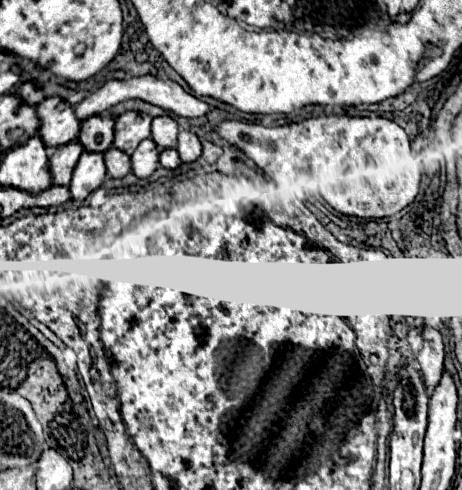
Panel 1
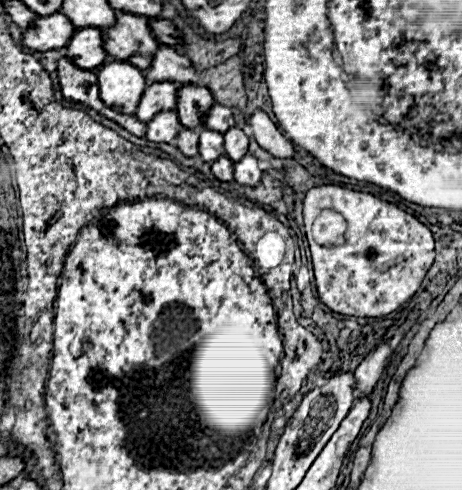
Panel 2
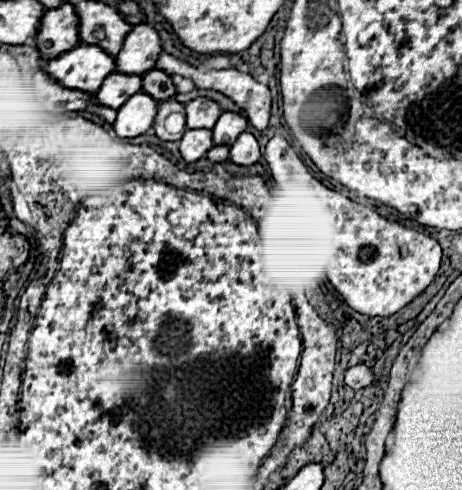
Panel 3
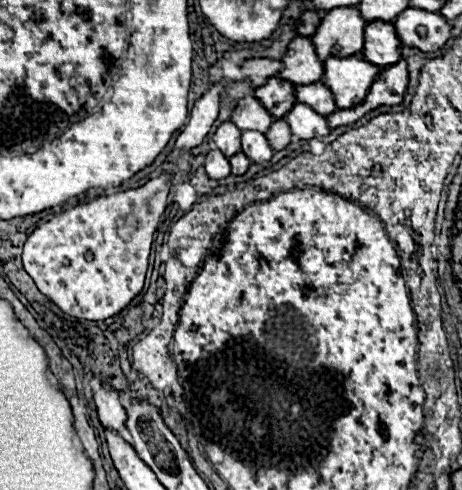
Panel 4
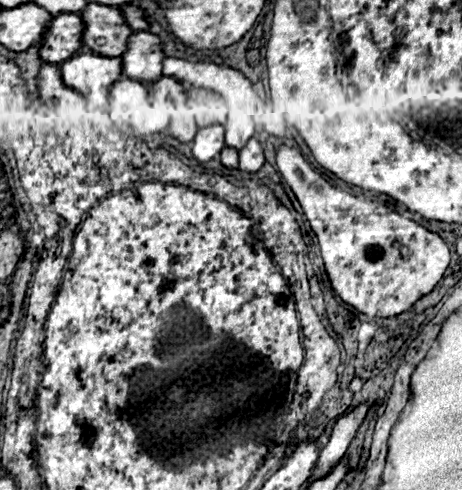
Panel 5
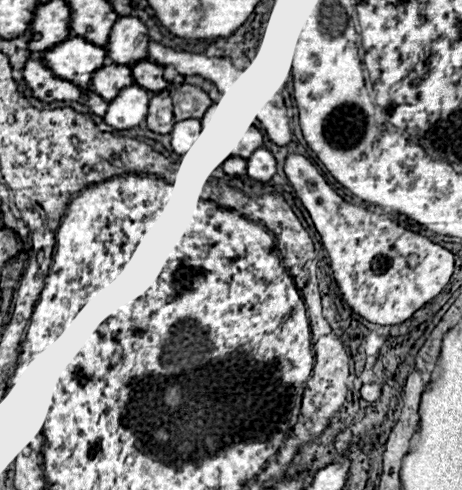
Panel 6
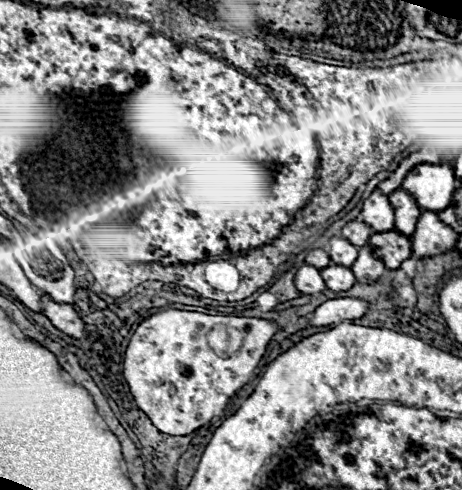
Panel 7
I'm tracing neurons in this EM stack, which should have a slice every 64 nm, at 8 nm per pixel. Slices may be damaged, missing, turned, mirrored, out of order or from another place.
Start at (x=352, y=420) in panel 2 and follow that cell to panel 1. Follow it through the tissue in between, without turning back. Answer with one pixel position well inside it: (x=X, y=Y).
(x=441, y=453)

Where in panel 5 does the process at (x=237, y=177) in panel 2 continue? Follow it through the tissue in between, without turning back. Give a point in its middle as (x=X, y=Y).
(x=251, y=159)

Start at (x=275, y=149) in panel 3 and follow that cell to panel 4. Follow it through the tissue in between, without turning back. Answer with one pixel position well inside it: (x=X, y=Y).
(x=77, y=259)

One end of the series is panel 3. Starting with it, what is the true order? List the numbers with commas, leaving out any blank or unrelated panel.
3, 6, 5, 1, 4, 7, 2

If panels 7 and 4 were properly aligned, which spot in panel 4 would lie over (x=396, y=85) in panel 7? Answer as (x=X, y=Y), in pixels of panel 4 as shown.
(x=444, y=135)

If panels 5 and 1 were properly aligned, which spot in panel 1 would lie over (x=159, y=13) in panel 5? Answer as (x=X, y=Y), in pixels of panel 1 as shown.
(x=41, y=75)

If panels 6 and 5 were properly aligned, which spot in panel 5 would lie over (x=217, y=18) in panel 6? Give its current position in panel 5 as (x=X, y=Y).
(x=226, y=30)

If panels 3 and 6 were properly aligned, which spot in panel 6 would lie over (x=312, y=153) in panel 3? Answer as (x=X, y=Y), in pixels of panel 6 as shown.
(x=334, y=168)

